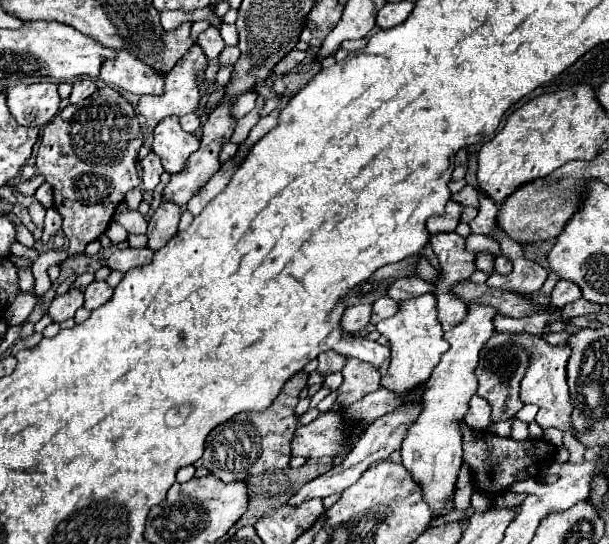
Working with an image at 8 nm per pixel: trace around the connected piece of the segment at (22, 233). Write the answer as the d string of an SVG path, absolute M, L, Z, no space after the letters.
M20 222L16 224L16 234L18 234L18 242L20 242L20 244L24 244L24 246L28 246L28 248L34 248L34 246L36 246L36 240L34 240L34 236L30 234L30 230L24 228Z

